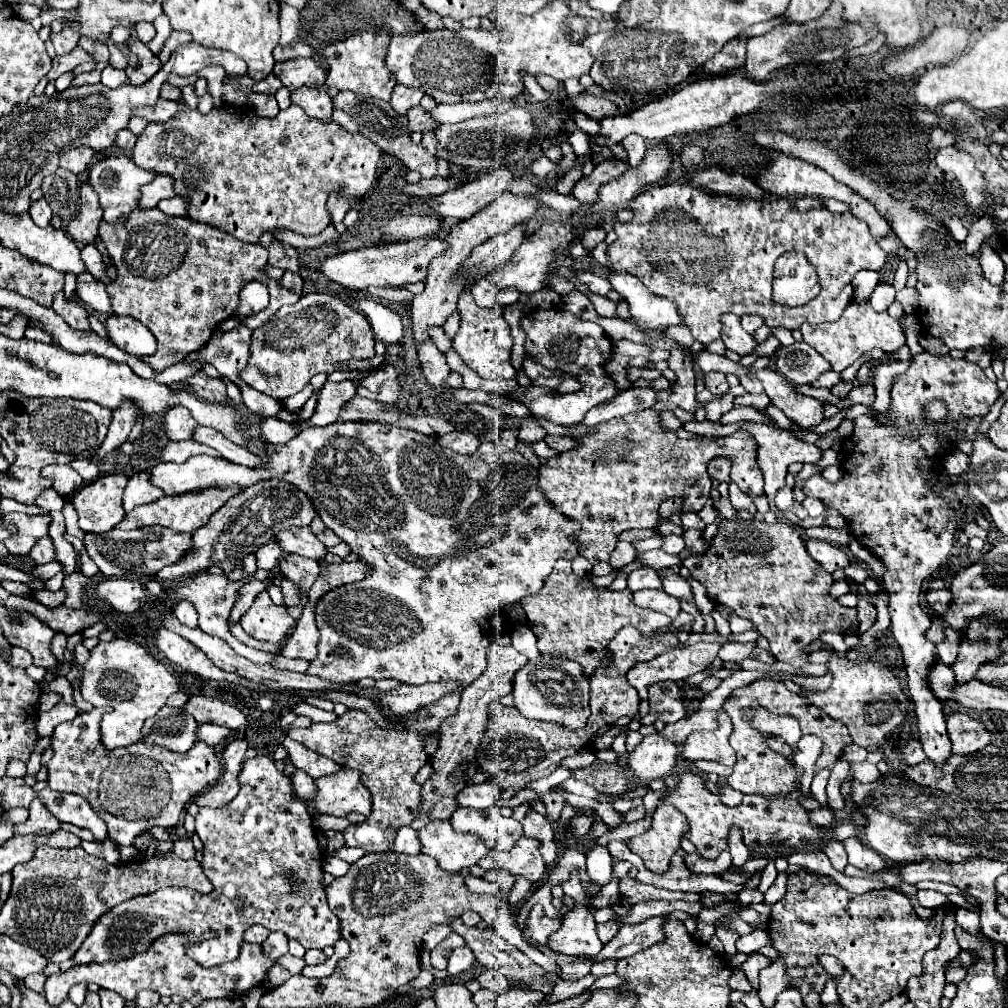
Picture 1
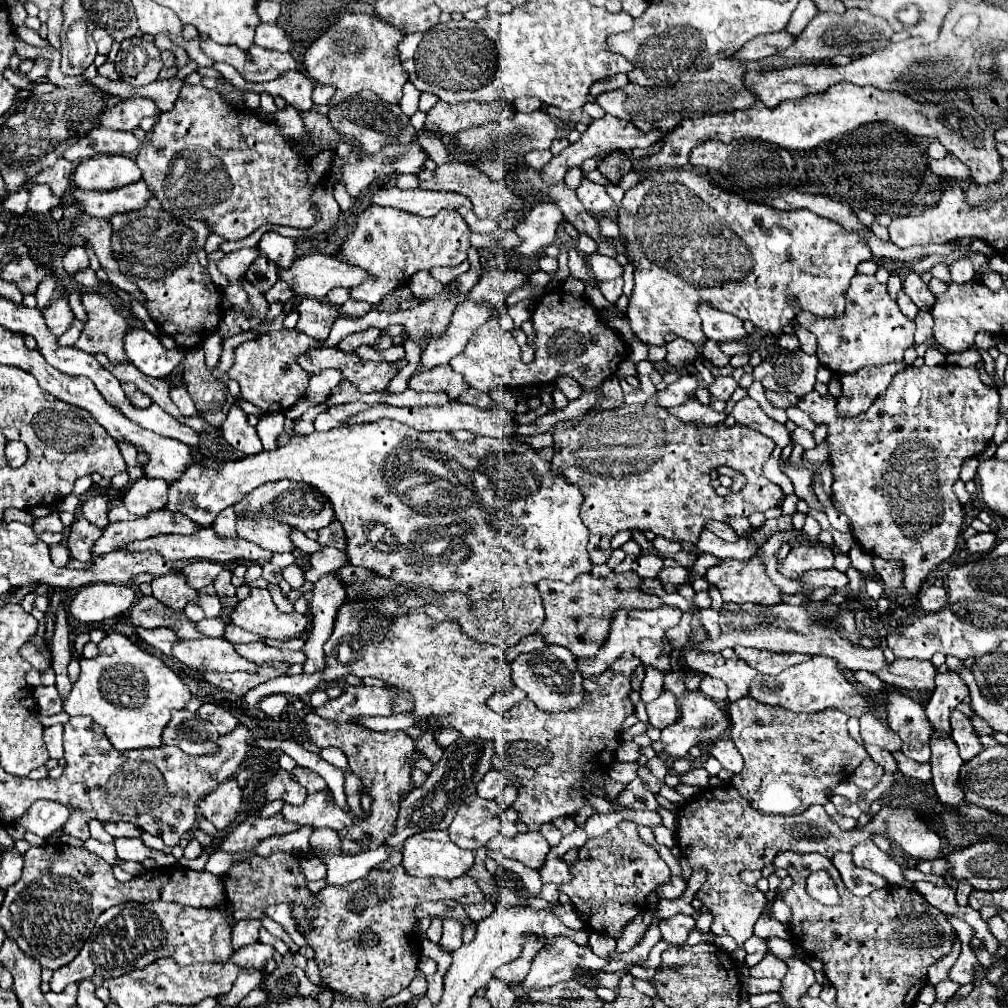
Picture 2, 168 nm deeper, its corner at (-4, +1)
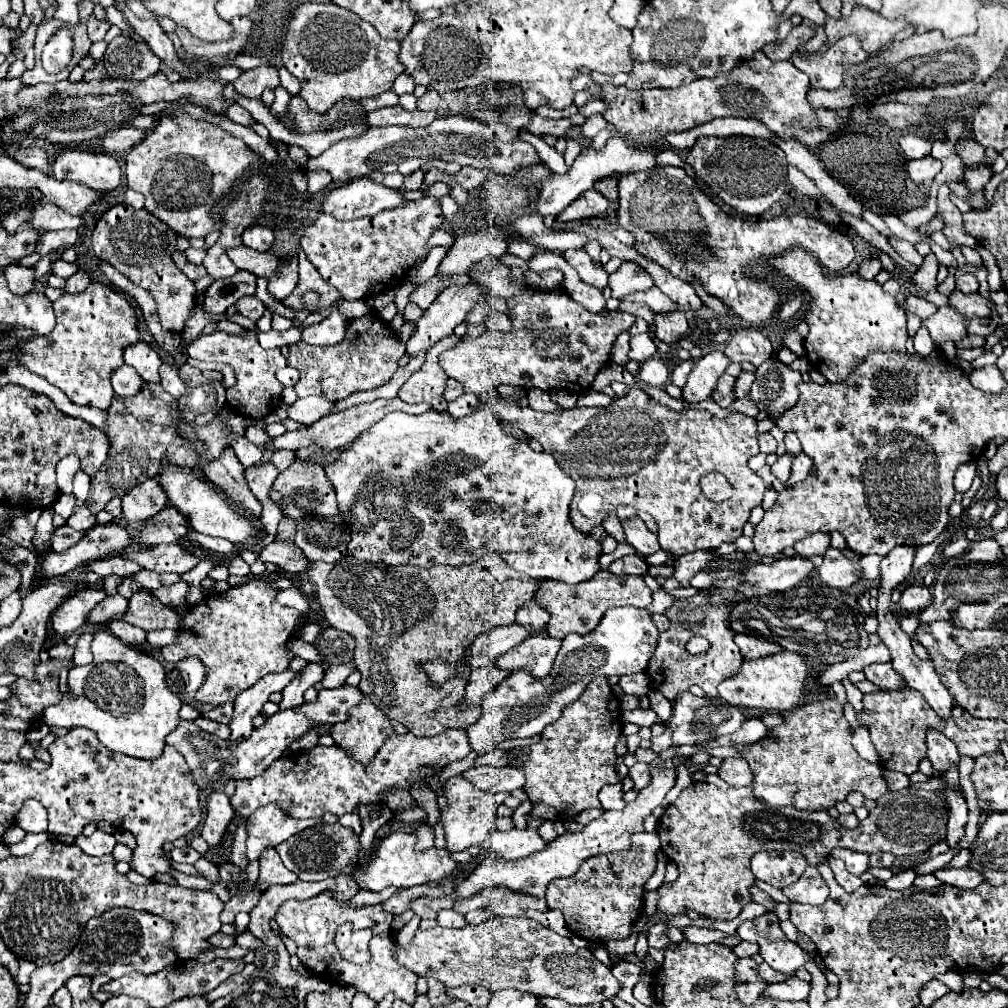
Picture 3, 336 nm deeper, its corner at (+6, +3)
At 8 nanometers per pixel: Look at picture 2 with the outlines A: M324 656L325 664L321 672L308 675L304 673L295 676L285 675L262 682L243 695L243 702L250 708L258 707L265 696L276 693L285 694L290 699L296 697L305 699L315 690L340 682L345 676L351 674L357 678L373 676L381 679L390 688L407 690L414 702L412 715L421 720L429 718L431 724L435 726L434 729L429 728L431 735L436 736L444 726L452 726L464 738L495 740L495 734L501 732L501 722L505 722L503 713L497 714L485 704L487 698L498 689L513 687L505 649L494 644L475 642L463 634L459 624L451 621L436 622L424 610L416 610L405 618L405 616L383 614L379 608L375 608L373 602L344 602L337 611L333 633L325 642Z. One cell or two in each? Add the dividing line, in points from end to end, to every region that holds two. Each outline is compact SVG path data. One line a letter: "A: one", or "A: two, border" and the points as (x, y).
A: one

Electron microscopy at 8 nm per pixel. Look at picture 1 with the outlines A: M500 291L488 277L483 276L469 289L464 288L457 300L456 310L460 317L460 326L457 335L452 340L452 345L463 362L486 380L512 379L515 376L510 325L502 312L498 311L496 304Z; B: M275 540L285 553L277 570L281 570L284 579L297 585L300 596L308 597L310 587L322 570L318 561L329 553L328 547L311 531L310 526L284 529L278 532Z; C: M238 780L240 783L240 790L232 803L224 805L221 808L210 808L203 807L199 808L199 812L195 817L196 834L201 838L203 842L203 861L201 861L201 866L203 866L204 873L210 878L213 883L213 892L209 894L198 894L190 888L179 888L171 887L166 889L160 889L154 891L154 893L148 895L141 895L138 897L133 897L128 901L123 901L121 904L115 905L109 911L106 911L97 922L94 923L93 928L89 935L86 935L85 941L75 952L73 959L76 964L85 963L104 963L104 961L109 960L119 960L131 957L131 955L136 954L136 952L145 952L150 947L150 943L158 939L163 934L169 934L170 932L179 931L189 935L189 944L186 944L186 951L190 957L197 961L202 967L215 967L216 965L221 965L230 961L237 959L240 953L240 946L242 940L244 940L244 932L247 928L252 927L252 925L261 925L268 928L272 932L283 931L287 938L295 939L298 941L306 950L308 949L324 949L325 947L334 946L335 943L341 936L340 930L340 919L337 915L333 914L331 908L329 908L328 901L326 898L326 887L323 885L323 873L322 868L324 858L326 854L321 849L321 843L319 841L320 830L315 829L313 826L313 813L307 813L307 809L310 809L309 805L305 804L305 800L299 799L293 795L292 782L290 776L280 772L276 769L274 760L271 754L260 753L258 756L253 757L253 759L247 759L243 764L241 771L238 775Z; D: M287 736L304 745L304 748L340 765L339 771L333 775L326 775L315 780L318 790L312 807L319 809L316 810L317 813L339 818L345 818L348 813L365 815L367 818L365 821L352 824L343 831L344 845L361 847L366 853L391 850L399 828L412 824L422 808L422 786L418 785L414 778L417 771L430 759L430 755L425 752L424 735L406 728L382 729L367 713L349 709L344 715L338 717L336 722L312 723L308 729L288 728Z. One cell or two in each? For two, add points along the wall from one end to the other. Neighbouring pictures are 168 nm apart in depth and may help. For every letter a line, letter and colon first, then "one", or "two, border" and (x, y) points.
A: two, border (469, 288), (472, 297), (478, 304), (486, 307), (496, 307)
B: two, border (285, 554), (301, 554), (317, 561)
C: one
D: two, border (340, 766), (355, 768), (359, 772), (360, 781), (371, 796), (371, 812), (366, 817)

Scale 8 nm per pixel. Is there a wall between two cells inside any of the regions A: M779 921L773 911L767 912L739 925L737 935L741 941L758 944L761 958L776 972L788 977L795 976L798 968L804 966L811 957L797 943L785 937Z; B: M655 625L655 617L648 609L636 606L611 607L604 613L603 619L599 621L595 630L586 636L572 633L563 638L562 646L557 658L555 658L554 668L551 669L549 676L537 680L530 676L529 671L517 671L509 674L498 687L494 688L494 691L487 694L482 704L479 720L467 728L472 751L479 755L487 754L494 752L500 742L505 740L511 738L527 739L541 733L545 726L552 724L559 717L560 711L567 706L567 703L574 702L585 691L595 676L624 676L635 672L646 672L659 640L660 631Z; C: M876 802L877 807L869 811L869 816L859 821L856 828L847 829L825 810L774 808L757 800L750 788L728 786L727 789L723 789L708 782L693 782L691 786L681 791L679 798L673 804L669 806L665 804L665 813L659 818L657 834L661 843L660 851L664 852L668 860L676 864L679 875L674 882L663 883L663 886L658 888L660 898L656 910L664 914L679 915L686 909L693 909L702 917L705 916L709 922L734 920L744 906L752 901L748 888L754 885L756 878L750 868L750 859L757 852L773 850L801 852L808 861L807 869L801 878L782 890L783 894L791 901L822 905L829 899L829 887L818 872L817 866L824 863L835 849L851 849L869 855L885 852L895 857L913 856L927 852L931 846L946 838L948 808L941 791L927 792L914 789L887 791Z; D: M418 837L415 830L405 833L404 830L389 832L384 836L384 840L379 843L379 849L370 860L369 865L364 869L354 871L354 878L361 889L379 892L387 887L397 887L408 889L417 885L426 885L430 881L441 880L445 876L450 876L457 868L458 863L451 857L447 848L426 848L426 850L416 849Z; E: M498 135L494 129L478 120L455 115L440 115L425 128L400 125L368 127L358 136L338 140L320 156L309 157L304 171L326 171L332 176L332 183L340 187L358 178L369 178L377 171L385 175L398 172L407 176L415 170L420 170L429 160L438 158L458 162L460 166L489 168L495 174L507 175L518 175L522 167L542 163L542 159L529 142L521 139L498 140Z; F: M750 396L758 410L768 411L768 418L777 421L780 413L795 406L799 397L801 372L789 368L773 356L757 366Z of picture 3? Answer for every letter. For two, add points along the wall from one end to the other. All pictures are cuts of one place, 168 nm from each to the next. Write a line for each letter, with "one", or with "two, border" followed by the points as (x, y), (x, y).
A: one
B: one
C: one
D: one
E: one
F: one

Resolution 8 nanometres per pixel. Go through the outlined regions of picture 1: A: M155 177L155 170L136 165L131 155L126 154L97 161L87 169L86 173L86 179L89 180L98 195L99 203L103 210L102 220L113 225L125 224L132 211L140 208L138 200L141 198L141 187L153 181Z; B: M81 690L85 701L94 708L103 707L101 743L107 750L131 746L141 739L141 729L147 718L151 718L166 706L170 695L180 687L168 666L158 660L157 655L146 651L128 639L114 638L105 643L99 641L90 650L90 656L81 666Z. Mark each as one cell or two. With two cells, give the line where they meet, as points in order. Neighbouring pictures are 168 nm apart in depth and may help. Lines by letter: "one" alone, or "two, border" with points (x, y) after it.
A: one
B: one

